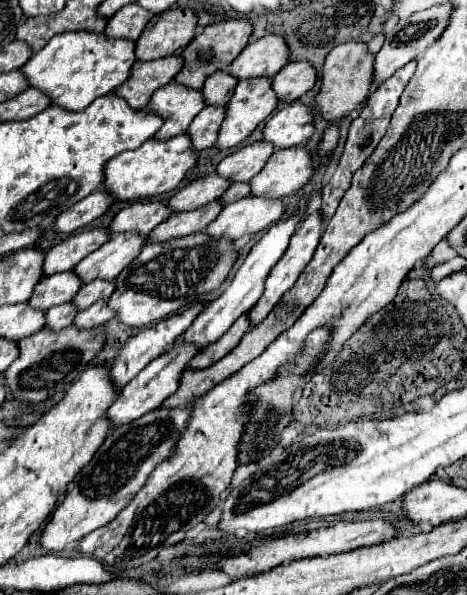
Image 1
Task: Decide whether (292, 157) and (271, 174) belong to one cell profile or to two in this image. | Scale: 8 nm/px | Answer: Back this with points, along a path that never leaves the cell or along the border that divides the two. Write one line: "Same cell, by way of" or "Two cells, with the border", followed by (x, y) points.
Same cell, by way of (284, 169)

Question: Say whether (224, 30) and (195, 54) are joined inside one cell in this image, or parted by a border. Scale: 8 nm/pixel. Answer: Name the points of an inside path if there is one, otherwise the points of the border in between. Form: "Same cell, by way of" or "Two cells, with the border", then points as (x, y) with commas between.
Same cell, by way of (209, 40)

